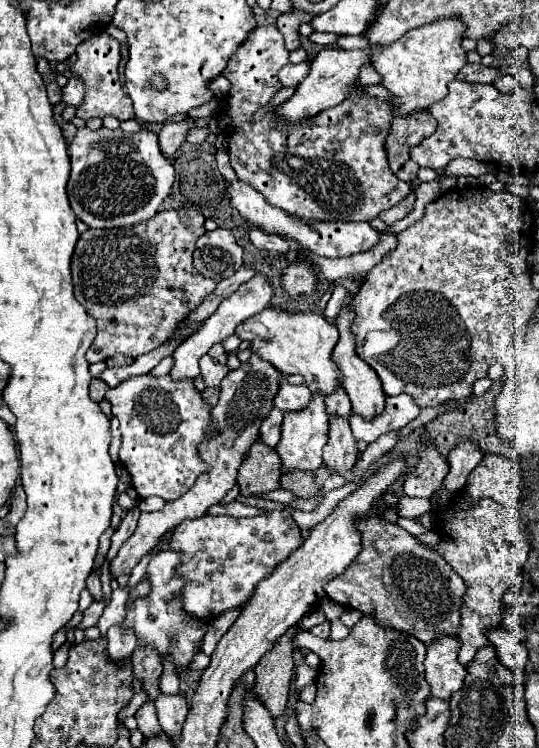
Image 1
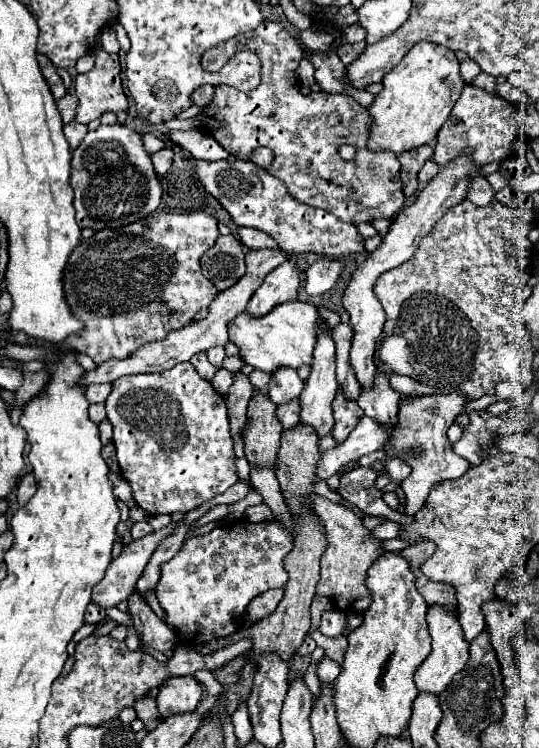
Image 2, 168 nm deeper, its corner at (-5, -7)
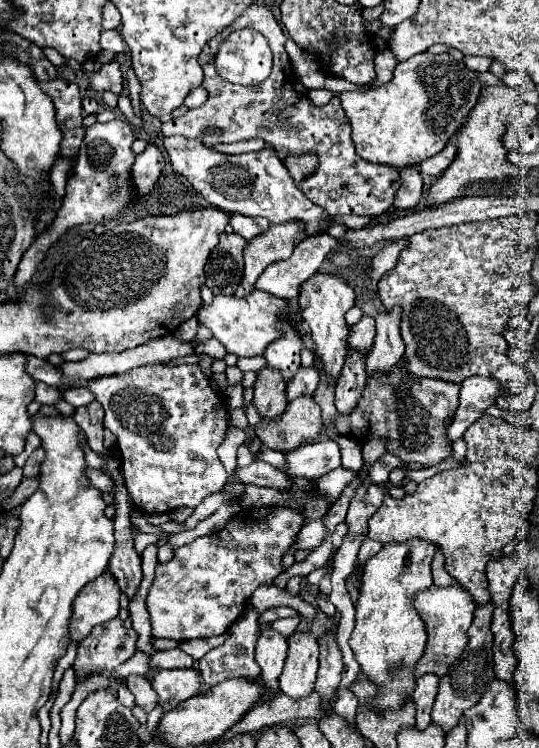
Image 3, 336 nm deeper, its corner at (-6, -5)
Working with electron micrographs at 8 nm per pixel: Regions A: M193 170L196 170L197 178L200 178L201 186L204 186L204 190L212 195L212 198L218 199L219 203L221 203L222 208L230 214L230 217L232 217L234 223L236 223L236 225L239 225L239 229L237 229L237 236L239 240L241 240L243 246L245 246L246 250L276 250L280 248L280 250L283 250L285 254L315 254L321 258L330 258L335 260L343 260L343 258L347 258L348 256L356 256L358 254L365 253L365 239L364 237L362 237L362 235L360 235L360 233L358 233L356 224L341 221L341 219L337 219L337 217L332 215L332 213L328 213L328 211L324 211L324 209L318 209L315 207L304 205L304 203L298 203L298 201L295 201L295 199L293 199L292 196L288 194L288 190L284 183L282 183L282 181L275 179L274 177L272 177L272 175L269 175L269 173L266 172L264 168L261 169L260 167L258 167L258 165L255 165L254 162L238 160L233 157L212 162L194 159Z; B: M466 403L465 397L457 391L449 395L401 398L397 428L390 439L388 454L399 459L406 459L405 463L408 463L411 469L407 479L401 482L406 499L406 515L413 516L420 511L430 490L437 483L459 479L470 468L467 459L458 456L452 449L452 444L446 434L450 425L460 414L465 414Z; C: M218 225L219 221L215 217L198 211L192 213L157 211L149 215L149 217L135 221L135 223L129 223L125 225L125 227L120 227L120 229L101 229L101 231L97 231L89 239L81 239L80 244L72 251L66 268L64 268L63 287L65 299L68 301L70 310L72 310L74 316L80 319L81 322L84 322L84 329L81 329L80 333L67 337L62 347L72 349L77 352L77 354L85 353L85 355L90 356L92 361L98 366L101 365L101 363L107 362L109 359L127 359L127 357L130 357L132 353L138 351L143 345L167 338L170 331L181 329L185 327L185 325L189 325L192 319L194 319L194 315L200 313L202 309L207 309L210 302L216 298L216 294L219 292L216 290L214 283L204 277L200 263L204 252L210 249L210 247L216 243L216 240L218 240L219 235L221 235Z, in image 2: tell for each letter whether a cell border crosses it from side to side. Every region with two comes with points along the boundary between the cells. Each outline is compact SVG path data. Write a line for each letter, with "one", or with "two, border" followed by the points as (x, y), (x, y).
A: two, border (239, 227), (248, 226), (253, 229), (262, 230), (278, 247)
B: one
C: one

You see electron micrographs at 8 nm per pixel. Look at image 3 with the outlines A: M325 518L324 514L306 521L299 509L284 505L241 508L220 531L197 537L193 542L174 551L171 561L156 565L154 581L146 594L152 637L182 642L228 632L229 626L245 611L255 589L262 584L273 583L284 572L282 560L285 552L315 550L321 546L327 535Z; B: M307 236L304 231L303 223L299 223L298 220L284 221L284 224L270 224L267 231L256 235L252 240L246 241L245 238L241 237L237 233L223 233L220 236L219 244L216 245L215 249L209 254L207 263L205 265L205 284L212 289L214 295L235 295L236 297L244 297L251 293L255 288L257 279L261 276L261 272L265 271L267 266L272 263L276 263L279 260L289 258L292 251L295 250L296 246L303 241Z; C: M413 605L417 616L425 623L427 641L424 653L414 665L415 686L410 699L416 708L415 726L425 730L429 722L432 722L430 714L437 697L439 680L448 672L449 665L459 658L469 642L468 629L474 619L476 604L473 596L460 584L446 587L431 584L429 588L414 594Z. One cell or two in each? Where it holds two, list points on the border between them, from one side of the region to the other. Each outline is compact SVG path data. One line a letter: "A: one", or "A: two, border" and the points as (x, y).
A: two, border (306, 521), (296, 533), (290, 545), (290, 550)
B: two, border (247, 241), (243, 248), (243, 273), (234, 294)
C: two, border (415, 678), (429, 672), (433, 672), (439, 678)

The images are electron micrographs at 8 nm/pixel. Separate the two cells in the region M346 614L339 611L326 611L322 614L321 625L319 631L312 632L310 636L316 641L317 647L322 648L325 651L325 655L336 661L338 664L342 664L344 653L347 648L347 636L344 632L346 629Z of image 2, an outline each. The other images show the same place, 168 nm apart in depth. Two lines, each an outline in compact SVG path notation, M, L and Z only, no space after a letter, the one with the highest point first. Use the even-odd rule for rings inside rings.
M326 611L322 614L321 625L319 631L323 633L325 637L335 638L339 635L346 634L346 614L339 611Z
M316 631L312 632L310 636L316 641L317 647L320 647L325 651L325 655L336 661L338 664L342 664L344 653L347 648L346 634L331 638L325 637L320 631Z

